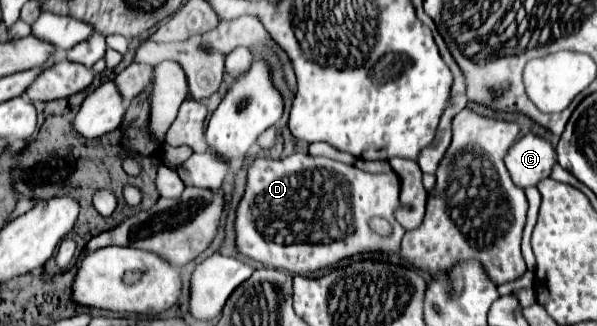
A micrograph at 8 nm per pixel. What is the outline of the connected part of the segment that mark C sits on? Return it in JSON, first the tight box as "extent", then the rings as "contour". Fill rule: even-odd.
{"extent":[505,133,557,189],"contour":[[[529,133],[521,137],[505,155],[505,167],[513,183],[521,189],[537,185],[541,179],[549,177],[557,155],[549,141]]]}

